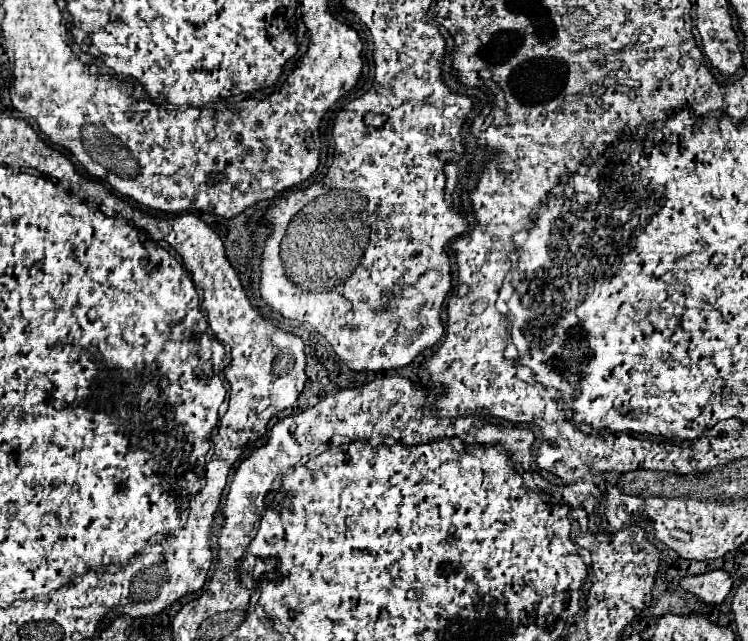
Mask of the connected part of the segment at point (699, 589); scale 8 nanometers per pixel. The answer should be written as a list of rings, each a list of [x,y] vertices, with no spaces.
[[[723,569],[681,579],[681,587],[705,603],[721,603],[729,595],[731,585],[731,575]]]

